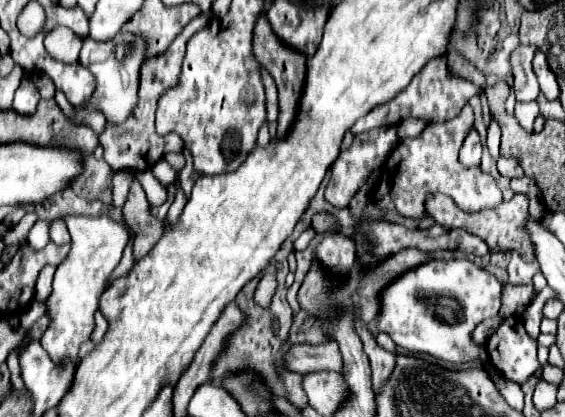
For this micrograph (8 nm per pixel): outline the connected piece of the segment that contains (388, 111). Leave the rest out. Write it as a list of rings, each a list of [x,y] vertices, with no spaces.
[[[446,56],[442,58],[436,58],[436,60],[430,60],[422,72],[418,72],[412,82],[396,96],[392,98],[390,102],[382,104],[382,106],[376,106],[374,110],[370,110],[364,118],[360,118],[354,128],[350,130],[354,136],[362,134],[362,132],[368,132],[368,130],[374,130],[374,128],[380,128],[380,126],[396,126],[400,124],[404,118],[424,118],[430,122],[444,122],[444,120],[452,120],[460,114],[460,110],[464,108],[464,104],[472,98],[480,94],[480,88],[474,86],[470,80],[454,74],[452,70],[448,70],[448,62],[446,62]]]

